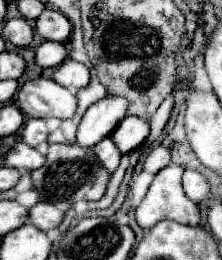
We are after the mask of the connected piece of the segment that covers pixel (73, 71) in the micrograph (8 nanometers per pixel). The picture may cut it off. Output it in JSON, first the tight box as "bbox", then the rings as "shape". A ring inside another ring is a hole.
{"bbox":[53,60,89,90],"shape":[[[65,60],[63,64],[57,66],[53,80],[69,90],[79,90],[89,84],[89,68],[75,60]]]}

